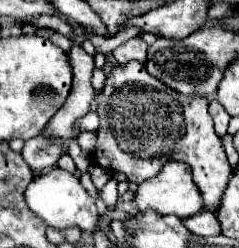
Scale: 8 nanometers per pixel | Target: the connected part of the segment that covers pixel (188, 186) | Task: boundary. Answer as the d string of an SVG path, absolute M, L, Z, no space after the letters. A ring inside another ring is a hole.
M170 160L160 174L138 186L134 202L138 210L152 208L160 214L174 214L178 218L194 216L204 208L200 190L192 182L192 170L188 164Z

